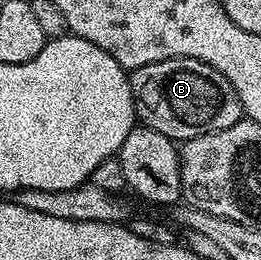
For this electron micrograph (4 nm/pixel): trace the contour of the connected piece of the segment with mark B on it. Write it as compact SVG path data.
M172 58L133 69L130 89L134 99L134 115L145 127L164 134L170 140L191 140L200 134L224 130L243 119L236 90L220 70L212 70L196 58Z

